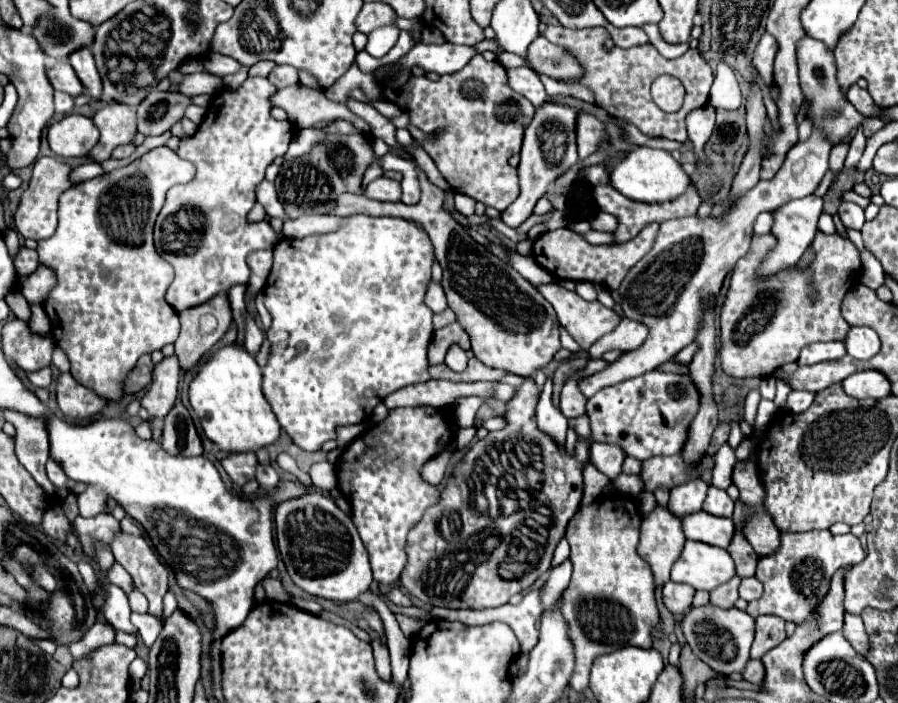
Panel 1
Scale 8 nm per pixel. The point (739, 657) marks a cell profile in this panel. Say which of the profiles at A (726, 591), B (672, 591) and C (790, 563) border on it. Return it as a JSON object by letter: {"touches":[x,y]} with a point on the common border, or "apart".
{"A":{"touches":[720,606]},"B":{"touches":[685,611]},"C":{"touches":[749,614]}}

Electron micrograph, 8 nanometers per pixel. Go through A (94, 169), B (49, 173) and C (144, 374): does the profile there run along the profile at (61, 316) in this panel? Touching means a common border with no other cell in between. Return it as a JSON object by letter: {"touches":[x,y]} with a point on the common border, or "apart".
{"A":{"touches":[89,179]},"B":{"touches":[56,214]},"C":{"touches":[131,371]}}

